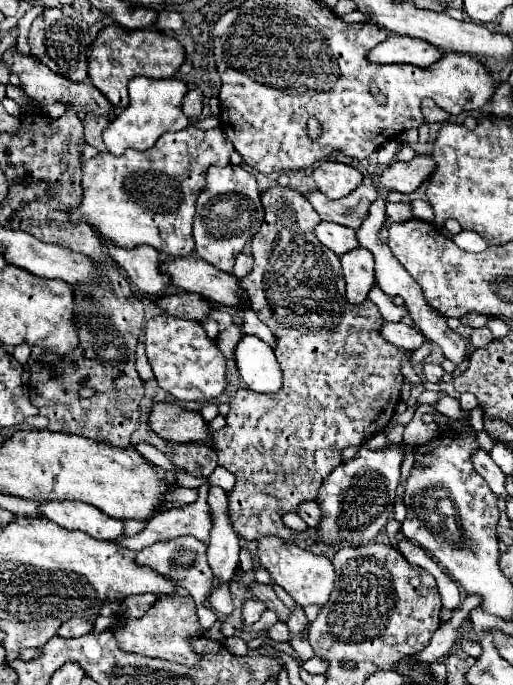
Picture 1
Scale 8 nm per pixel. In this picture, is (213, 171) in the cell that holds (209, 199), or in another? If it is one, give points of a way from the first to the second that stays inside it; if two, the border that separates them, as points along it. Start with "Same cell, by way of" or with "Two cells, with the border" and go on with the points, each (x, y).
Same cell, by way of (215, 185)

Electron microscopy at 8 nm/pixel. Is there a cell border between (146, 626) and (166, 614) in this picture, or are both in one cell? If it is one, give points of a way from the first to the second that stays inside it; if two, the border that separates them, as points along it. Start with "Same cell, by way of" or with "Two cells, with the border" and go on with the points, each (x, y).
Same cell, by way of (156, 619)

